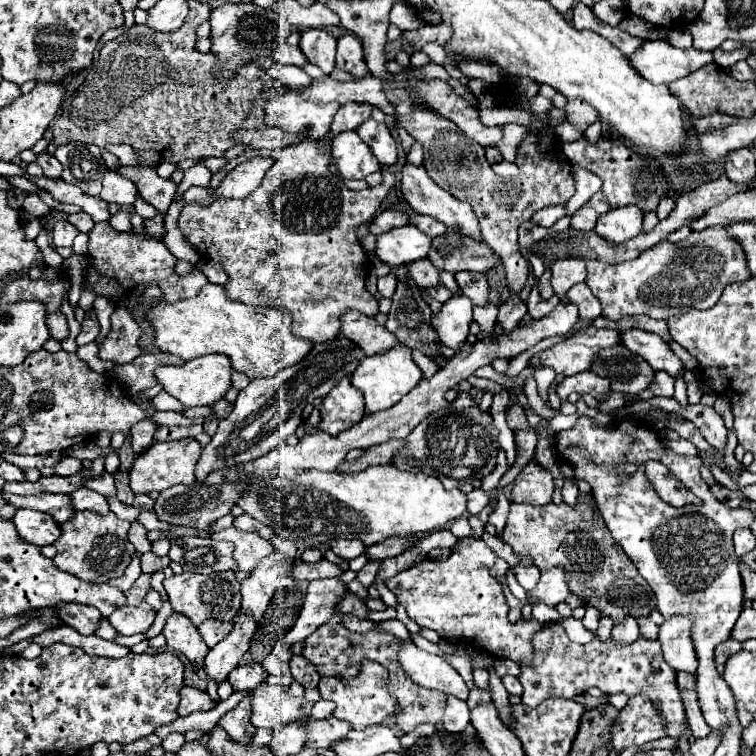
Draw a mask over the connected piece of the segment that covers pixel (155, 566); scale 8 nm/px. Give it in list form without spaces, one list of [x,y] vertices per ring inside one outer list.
[[[142,554],[140,556],[140,564],[142,564],[142,572],[150,576],[150,574],[154,574],[154,572],[164,570],[166,566],[170,566],[170,558],[156,556],[156,554]]]

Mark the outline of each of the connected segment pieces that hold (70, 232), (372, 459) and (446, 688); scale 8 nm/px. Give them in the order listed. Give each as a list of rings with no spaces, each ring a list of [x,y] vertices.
[[[58,220],[52,226],[52,242],[54,246],[72,246],[72,240],[78,236],[78,228],[68,224],[66,220]]]
[[[388,440],[388,442],[384,442],[384,444],[368,446],[368,448],[364,448],[364,452],[362,452],[360,458],[356,458],[354,462],[342,460],[342,462],[336,466],[336,470],[342,470],[342,472],[350,474],[350,472],[364,470],[364,468],[368,468],[368,466],[372,466],[372,464],[382,464],[382,462],[390,464],[392,456],[394,456],[398,450],[402,450],[402,448],[404,448],[404,442],[402,442],[402,440]]]
[[[402,640],[398,662],[416,684],[456,696],[460,700],[468,700],[470,690],[466,688],[462,676],[444,658],[422,652],[414,642]]]

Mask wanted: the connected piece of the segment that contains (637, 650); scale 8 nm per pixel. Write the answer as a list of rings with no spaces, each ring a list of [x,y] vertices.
[[[548,624],[540,630],[540,634],[534,634],[534,662],[530,662],[530,666],[520,666],[520,676],[518,676],[524,692],[522,692],[522,704],[534,708],[538,706],[542,700],[546,698],[574,698],[576,694],[586,692],[590,686],[600,688],[604,694],[628,694],[628,696],[636,696],[642,694],[644,698],[650,698],[650,702],[654,702],[654,706],[658,710],[662,710],[666,722],[668,722],[668,734],[670,738],[676,740],[678,746],[678,738],[686,732],[688,724],[686,724],[686,712],[682,706],[682,698],[680,692],[676,688],[676,672],[672,666],[666,664],[664,656],[662,656],[662,648],[658,642],[648,642],[644,638],[638,638],[634,644],[630,646],[618,646],[612,640],[600,642],[596,636],[590,644],[580,646],[568,640],[564,628],[560,624]]]

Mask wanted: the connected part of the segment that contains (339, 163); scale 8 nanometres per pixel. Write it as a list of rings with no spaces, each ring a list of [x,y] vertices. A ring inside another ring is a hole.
[[[342,132],[332,140],[332,158],[340,176],[346,180],[366,178],[368,174],[380,170],[378,158],[372,150],[358,138],[356,132]]]

